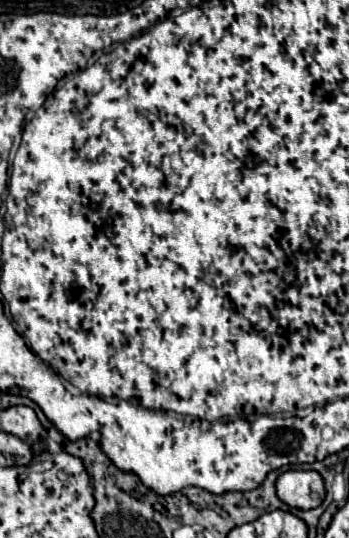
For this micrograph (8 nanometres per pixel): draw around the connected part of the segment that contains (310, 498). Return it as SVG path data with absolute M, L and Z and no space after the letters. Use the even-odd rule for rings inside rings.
M287 471L279 475L277 497L293 509L315 509L325 499L323 479L317 471Z

